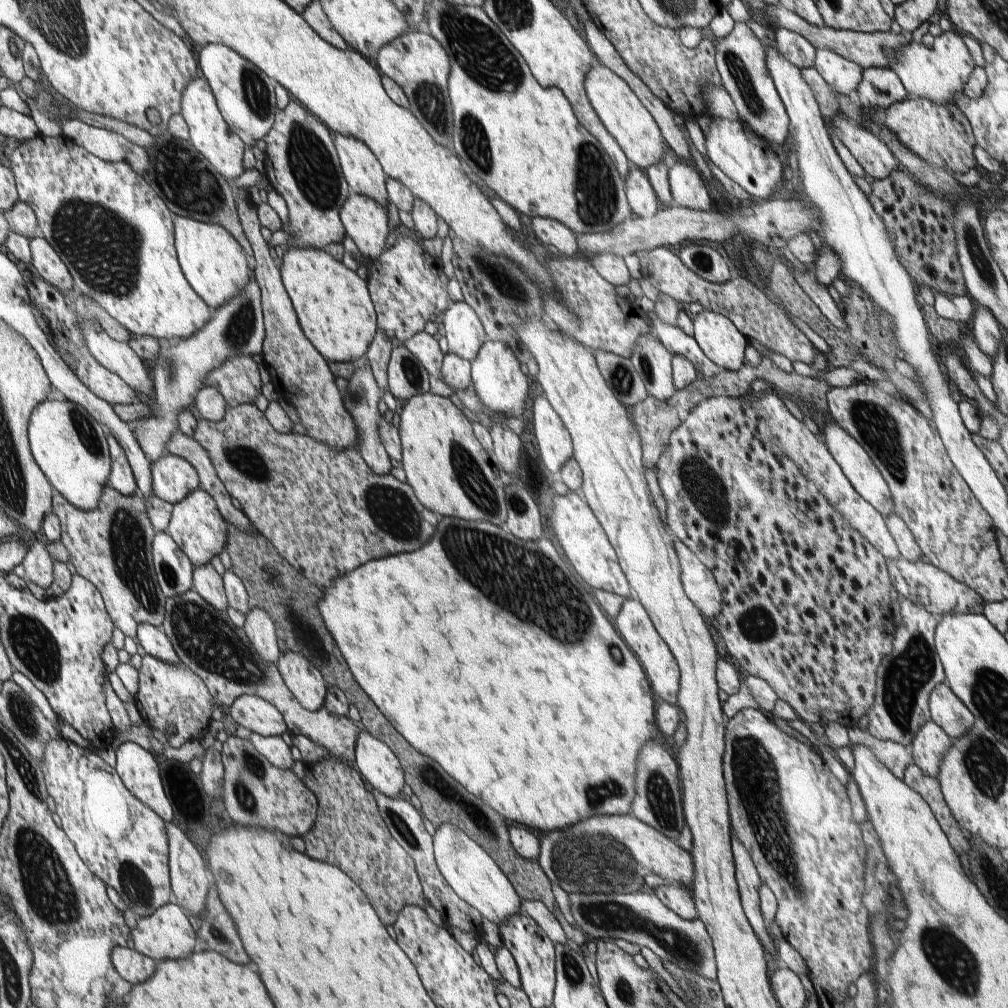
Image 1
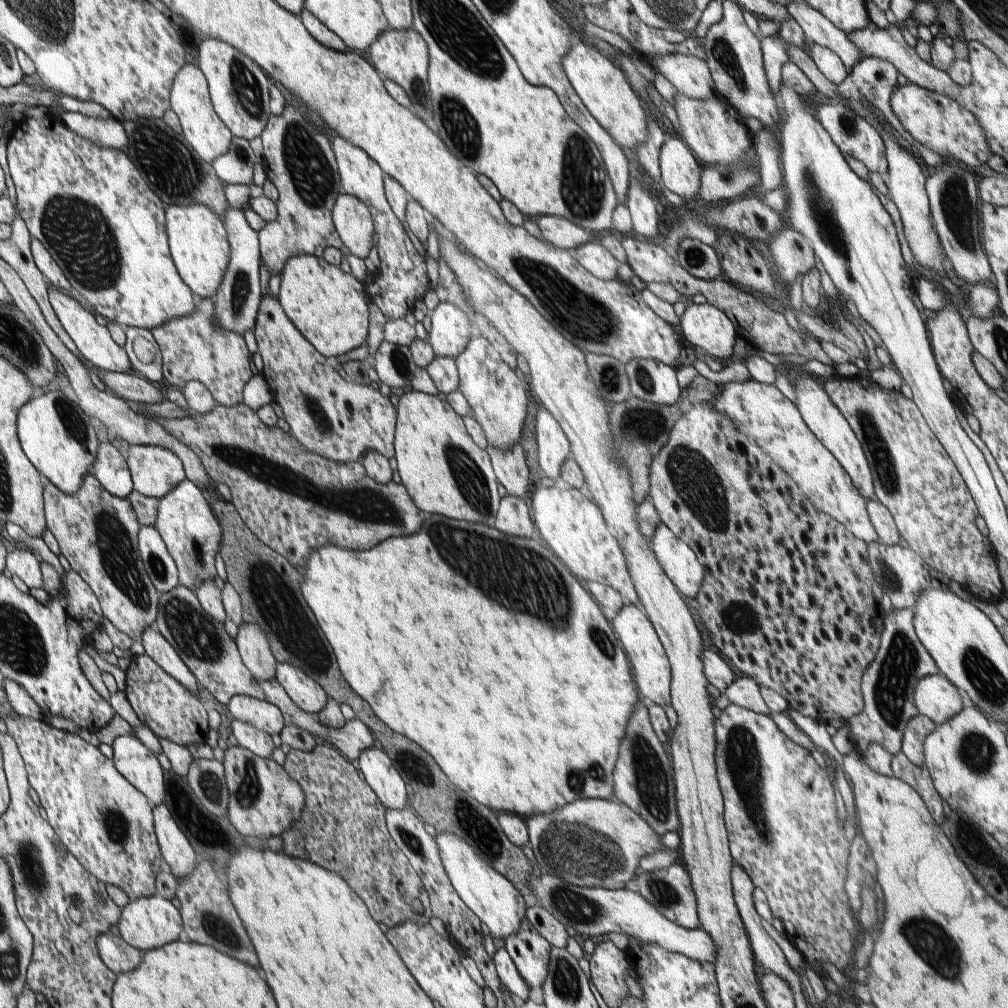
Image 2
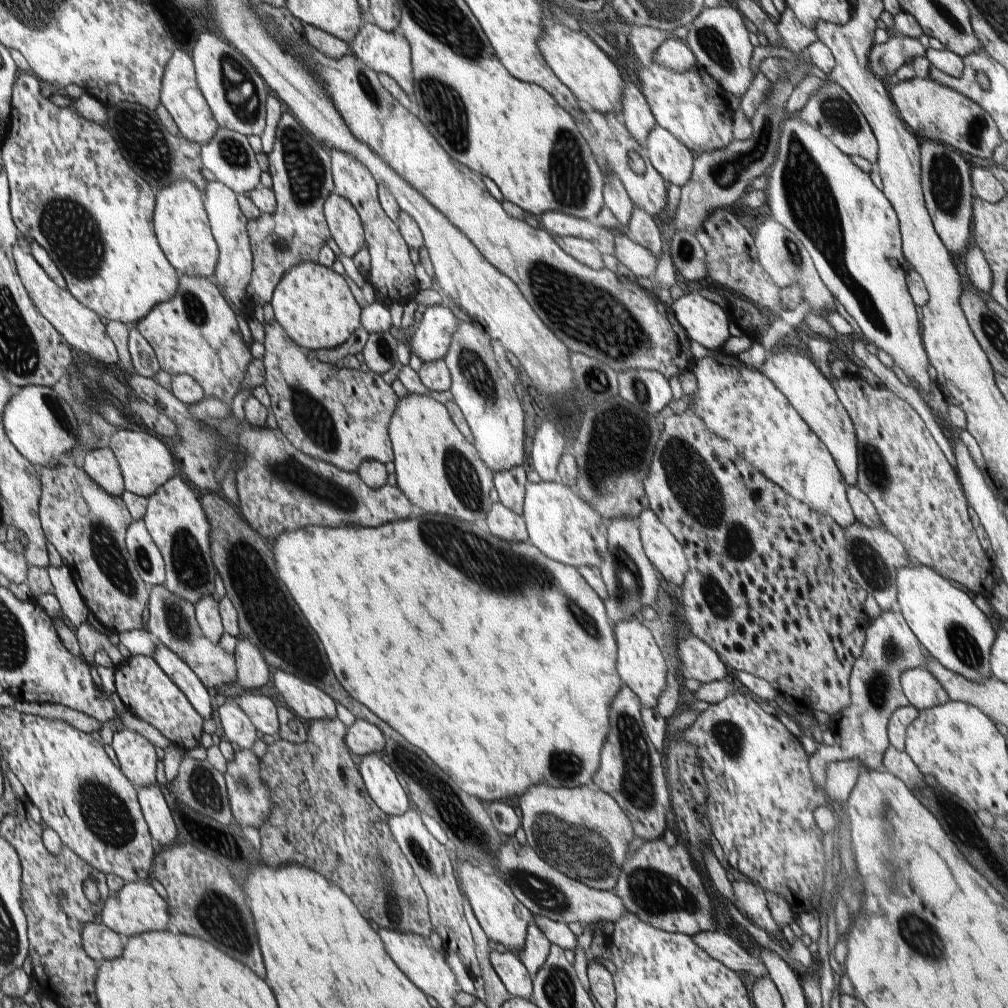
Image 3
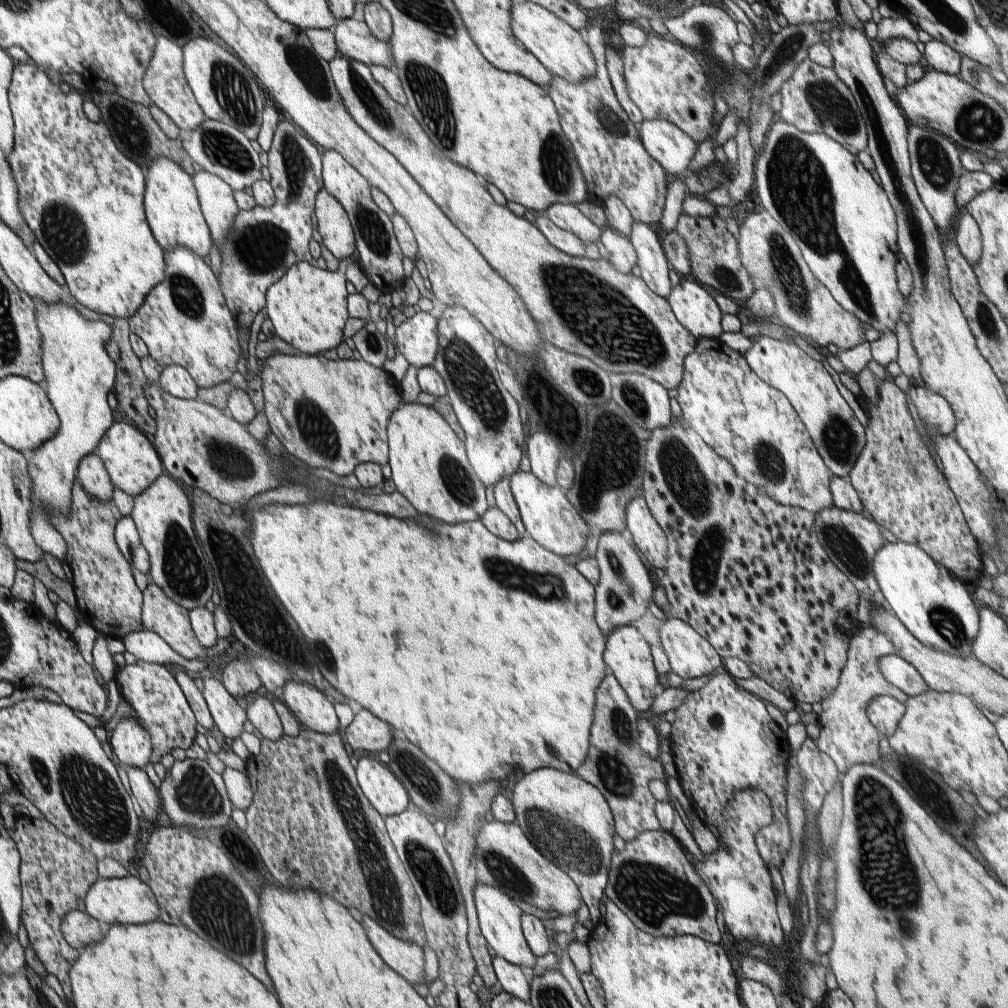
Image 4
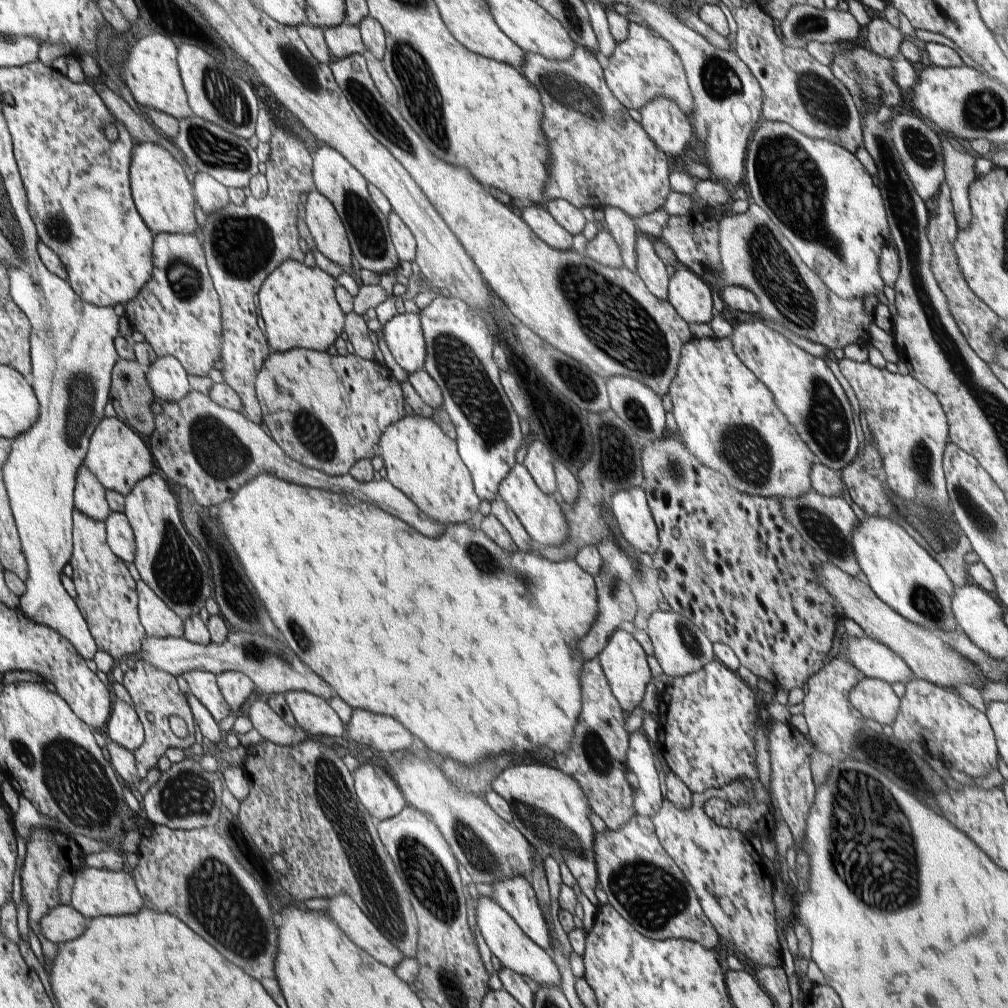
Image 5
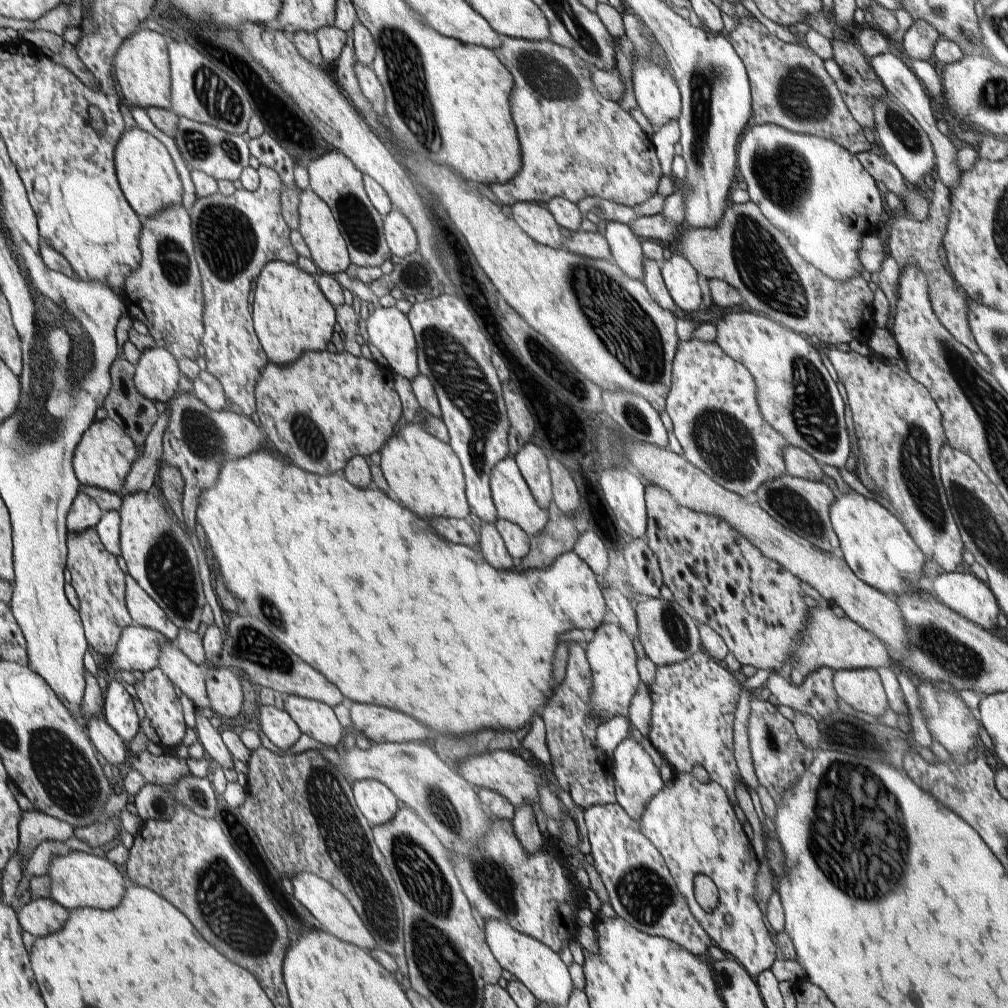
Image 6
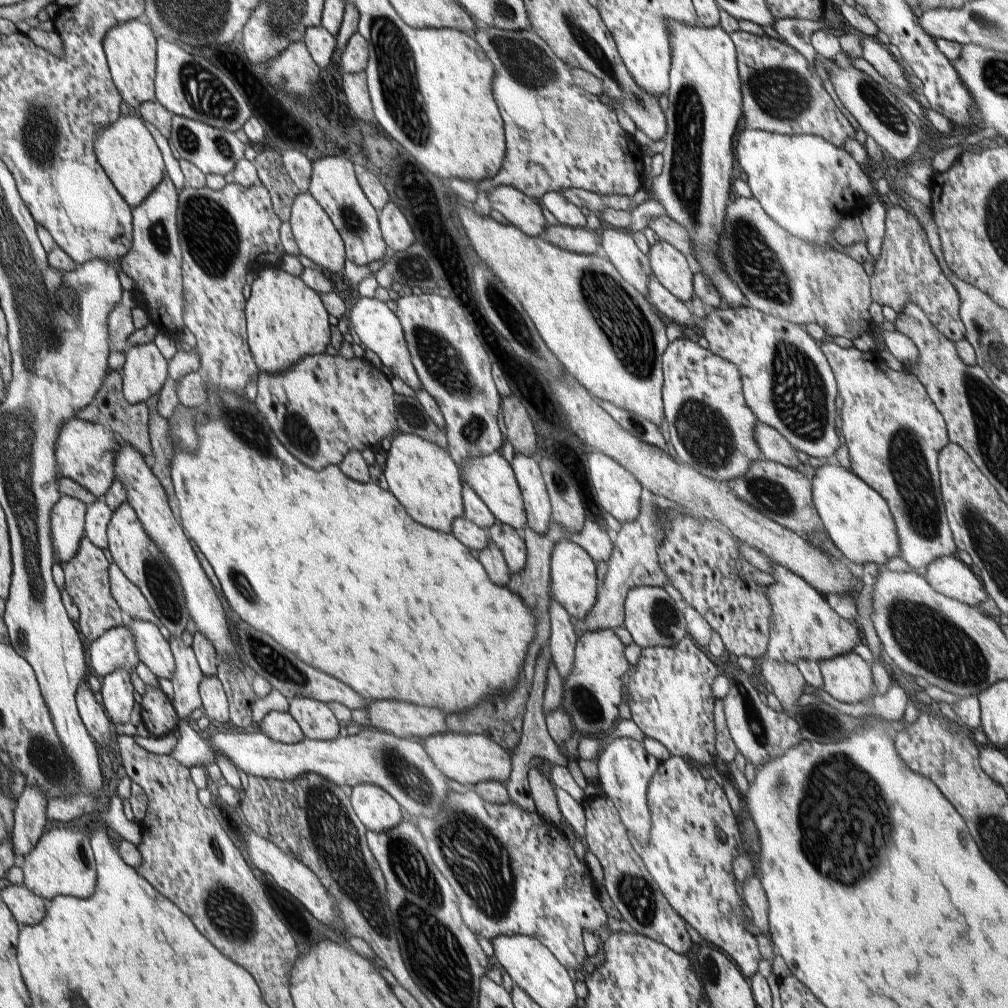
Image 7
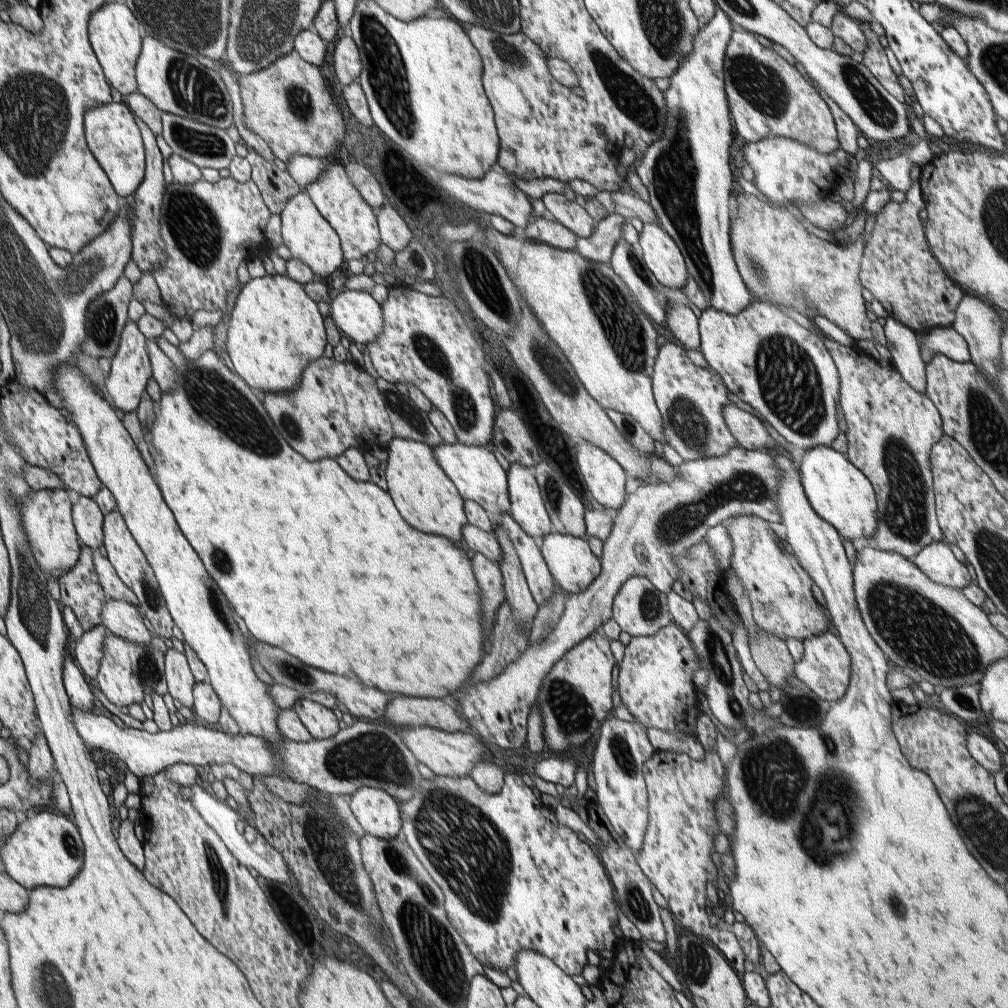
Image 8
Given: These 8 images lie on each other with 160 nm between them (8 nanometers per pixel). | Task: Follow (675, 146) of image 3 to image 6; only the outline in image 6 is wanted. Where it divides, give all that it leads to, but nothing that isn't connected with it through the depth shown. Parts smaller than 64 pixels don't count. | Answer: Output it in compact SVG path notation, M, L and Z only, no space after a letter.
M647 59L632 62L633 88L638 108L657 130L681 113L681 94L670 66L655 65Z

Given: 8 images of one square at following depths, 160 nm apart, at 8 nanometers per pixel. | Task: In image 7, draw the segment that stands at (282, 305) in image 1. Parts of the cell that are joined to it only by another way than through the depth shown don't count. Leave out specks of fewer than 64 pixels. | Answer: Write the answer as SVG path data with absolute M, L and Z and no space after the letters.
M324 352L302 358L288 371L276 374L262 372L258 378L255 404L259 411L278 440L311 469L319 471L330 465L339 465L350 451L372 449L398 428L394 416L394 390L388 378L366 358L354 356L347 359L340 354L331 356Z

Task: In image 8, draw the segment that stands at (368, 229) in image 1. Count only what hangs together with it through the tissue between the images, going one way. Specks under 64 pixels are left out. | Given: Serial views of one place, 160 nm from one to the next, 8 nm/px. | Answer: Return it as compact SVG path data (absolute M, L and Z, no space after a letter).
M306 190L290 198L280 216L283 244L288 247L295 259L300 259L307 264L320 278L326 278L330 274L335 274L336 270L340 270L340 266L344 264L344 256L342 256L338 234L322 216L320 209Z

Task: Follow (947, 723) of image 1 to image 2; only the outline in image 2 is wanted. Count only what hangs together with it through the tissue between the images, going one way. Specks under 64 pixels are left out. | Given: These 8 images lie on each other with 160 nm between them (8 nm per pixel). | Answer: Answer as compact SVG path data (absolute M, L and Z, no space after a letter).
M941 674L924 676L918 680L914 702L919 714L935 724L950 720L950 716L956 716L956 712L967 705L962 693Z

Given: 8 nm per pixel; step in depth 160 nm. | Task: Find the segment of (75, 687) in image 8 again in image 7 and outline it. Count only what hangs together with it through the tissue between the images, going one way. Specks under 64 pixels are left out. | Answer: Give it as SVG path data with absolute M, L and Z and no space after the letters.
M82 684L77 692L78 708L81 709L82 720L88 726L88 731L98 741L100 747L109 750L112 742L112 726L105 708L96 701L88 684Z

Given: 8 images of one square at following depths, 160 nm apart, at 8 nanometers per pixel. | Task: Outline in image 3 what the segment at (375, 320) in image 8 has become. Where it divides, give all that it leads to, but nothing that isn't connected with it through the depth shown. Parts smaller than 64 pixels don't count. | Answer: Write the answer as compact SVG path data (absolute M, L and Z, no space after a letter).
M440 305L427 307L422 314L418 328L410 336L410 350L423 363L444 359L460 318L455 316L450 307Z

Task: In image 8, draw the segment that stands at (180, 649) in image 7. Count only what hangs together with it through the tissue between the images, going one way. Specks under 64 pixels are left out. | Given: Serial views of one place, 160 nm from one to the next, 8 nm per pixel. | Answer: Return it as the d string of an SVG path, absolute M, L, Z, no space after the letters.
M168 649L164 654L167 690L174 700L193 708L193 686L196 683L187 656L177 649Z

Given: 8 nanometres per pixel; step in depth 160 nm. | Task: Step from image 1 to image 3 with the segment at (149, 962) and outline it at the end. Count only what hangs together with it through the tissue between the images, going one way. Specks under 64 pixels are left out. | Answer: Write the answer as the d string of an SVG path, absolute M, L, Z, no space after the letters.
M98 922L85 924L84 931L81 931L81 940L84 941L85 951L98 964L122 956L126 942L123 936Z

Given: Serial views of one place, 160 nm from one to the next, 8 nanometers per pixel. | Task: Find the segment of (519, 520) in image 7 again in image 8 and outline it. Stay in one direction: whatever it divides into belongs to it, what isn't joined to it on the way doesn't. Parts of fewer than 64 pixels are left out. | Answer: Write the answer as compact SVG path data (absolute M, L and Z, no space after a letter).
M445 442L434 447L433 451L436 453L438 464L445 469L445 473L457 485L466 500L477 502L486 512L498 518L503 514L510 514L512 501L509 499L508 472L498 463L491 447L468 446L458 442L449 445Z

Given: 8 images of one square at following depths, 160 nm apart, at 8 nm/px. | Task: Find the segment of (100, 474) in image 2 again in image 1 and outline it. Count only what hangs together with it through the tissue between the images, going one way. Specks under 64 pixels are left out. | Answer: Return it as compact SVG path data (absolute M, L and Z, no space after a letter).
M112 433L109 434L109 445L110 456L112 457L112 472L109 476L108 486L124 494L124 496L138 493L136 477L133 475L129 457L126 456L125 449L121 447Z

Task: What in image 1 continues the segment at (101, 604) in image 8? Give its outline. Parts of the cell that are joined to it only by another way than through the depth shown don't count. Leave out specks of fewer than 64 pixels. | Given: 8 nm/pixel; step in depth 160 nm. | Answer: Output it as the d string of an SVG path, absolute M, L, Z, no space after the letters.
M106 486L100 504L93 511L76 508L60 493L54 496L53 513L61 520L61 541L70 554L73 572L91 580L101 591L105 607L115 625L135 639L137 628L148 623L162 627L165 600L153 565L153 540L157 530L139 493L124 496Z

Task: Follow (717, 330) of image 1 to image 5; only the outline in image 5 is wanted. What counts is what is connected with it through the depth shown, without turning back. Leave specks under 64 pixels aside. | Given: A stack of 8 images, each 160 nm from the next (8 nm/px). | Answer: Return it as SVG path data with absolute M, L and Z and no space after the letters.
M677 265L669 278L667 300L687 324L708 324L715 315L710 288L687 267Z

